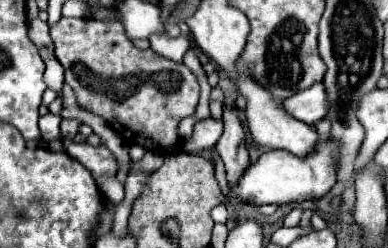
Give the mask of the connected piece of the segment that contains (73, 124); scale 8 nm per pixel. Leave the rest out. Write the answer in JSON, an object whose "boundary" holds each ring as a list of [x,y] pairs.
{"boundary":[[[63,119],[61,121],[61,137],[63,139],[73,139],[75,135],[77,135],[77,131],[79,131],[79,121],[75,121],[75,119]]]}

